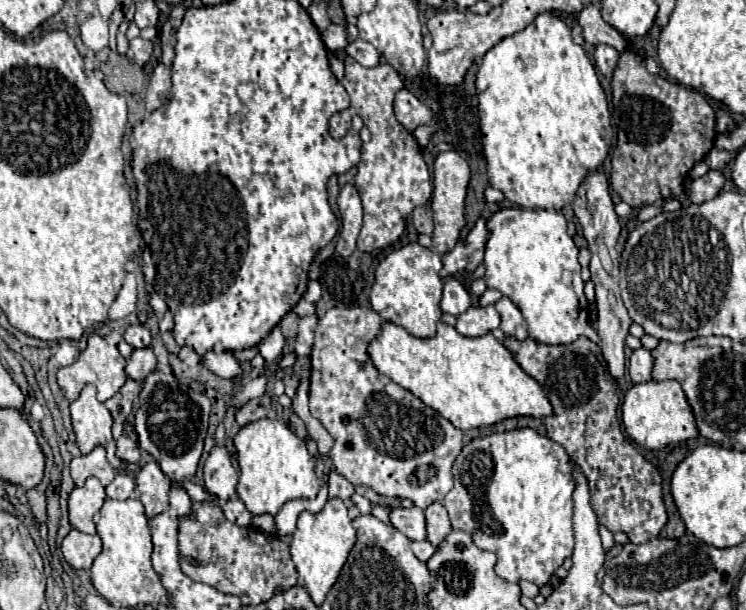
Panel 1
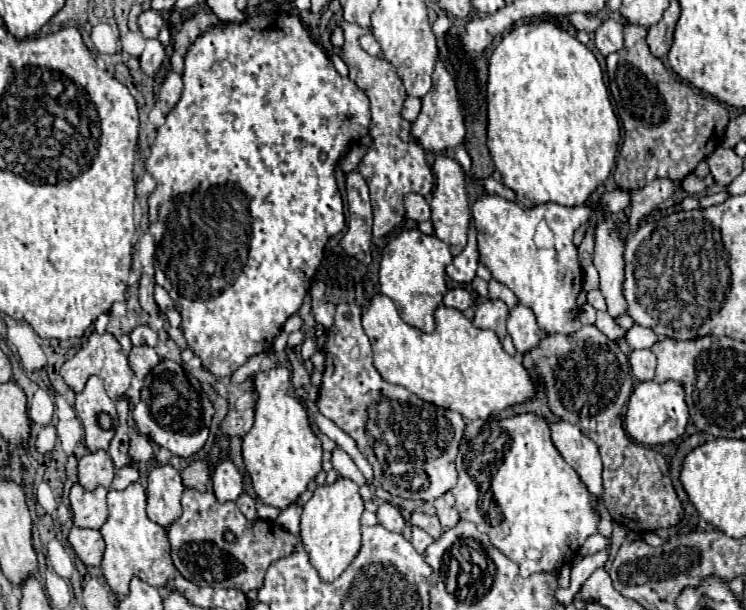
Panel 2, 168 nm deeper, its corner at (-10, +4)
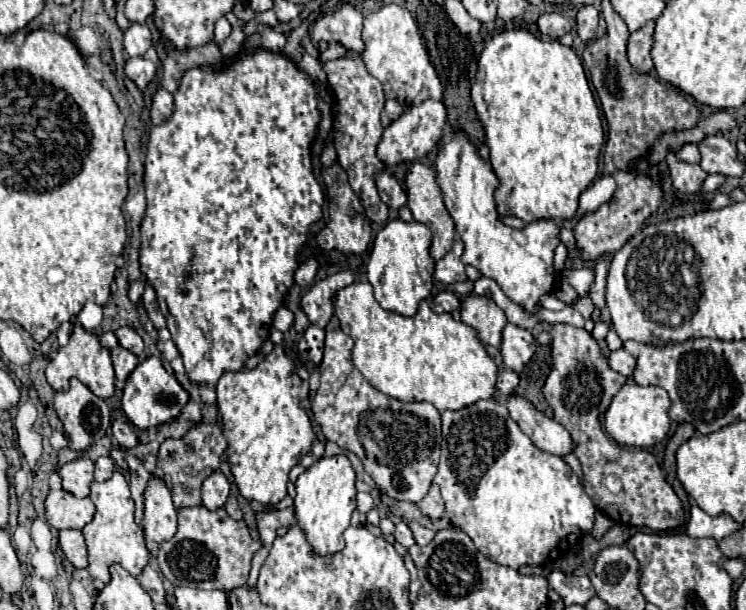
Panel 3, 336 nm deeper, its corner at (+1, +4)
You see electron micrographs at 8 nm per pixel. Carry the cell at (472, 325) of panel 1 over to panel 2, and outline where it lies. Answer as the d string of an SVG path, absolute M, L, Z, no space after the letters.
M486 300L476 306L476 314L472 324L476 328L488 328L494 330L500 340L508 336L506 332L506 320L508 320L508 306L502 300Z

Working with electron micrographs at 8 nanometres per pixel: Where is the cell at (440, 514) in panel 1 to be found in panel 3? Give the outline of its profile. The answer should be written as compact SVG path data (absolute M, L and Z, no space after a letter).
M437 484L431 486L429 494L427 494L417 506L421 508L423 514L427 514L427 516L433 518L433 520L439 520L439 518L445 514L445 504L443 504L443 498L441 498L441 494L439 494Z

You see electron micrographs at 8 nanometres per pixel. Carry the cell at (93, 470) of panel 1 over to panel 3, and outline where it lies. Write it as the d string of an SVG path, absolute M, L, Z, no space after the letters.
M79 456L59 468L59 476L63 478L63 488L75 494L77 498L89 496L91 484L95 482L93 472L95 472L95 464L87 456Z

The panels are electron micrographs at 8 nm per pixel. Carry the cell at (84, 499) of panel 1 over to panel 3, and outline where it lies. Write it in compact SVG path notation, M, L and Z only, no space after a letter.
M57 490L49 492L45 500L45 512L47 512L47 522L57 528L83 528L89 524L95 516L95 504L91 498L77 498L67 490Z

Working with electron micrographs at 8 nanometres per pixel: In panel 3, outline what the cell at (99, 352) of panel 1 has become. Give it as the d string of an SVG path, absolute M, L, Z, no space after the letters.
M81 326L73 328L69 344L59 348L59 354L49 362L45 376L53 390L67 390L71 378L79 378L99 398L111 398L113 390L115 390L115 372L113 372L111 352L101 346L101 342L95 334L83 330Z

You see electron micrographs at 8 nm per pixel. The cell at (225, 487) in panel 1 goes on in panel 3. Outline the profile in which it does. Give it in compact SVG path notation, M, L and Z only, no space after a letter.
M215 470L205 482L203 482L203 506L209 510L217 510L225 504L229 496L229 480L221 470Z

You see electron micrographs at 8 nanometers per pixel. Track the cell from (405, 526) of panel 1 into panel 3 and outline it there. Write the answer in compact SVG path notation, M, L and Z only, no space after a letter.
M407 522L409 524L409 528L411 528L411 532L413 532L413 536L415 536L415 542L419 544L419 546L425 546L425 544L429 544L431 540L433 540L433 536L435 536L435 532L433 530L429 530L429 528L425 528L425 526L421 526L419 522Z

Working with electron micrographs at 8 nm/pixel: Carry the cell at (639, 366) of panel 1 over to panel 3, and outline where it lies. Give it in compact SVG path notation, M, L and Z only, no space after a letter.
M621 348L621 350L615 350L615 352L609 354L609 366L615 372L623 374L625 378L631 378L633 376L633 370L637 366L637 360L635 360L633 354L629 354L625 348Z

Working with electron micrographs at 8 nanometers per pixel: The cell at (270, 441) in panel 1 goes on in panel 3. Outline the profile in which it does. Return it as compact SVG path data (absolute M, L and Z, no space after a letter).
M275 346L255 370L225 372L217 382L217 406L229 442L231 472L247 500L277 504L287 496L289 472L301 456L311 451L316 436L301 408L301 398L307 392L309 384L295 374L293 360L281 346Z

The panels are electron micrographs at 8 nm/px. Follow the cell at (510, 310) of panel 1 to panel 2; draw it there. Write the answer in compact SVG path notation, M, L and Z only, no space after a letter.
M518 304L516 308L510 310L510 318L508 318L508 334L516 346L516 350L520 354L530 352L532 348L536 348L536 344L540 344L542 340L542 330L536 324L536 316L530 308Z

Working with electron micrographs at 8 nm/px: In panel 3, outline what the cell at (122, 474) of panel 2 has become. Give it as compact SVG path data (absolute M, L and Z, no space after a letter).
M103 456L103 458L99 458L95 462L95 480L97 482L109 480L113 476L113 472L115 472L115 464L113 464L113 460L109 456Z

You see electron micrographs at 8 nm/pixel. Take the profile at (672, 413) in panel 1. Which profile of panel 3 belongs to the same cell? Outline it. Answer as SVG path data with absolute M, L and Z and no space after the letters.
M629 382L619 390L607 408L605 430L623 446L653 446L661 442L669 432L669 406L669 396L661 386L639 386L635 382Z

